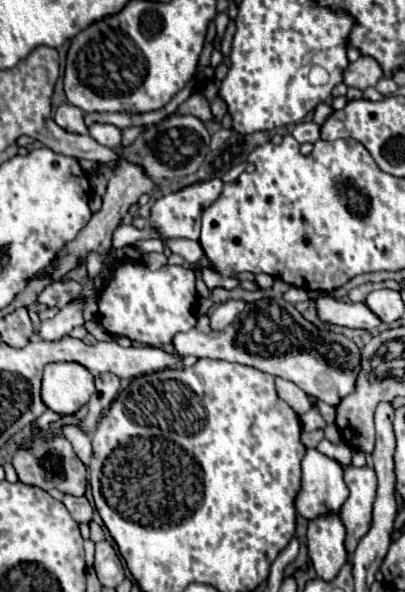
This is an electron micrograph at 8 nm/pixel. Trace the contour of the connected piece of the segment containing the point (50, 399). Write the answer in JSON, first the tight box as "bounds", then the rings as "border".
{"bounds":[41,364,95,416],"border":[[[47,364],[43,372],[43,384],[41,384],[41,398],[45,406],[59,416],[69,416],[79,412],[83,402],[89,402],[91,394],[95,392],[93,376],[83,368],[81,364]]]}

